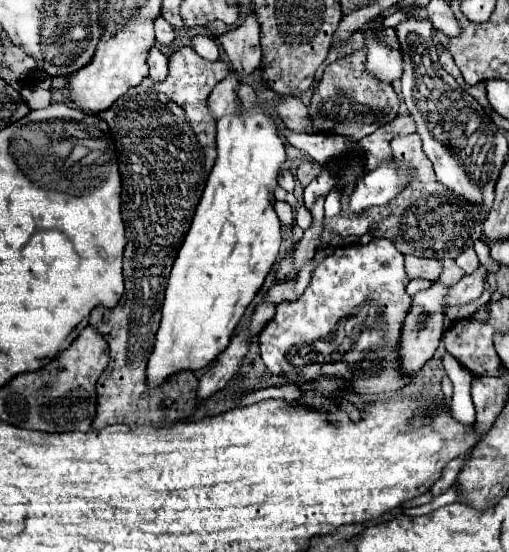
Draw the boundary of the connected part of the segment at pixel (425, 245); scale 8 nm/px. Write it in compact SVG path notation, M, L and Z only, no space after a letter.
M419 134L393 138L391 148L393 148L395 158L401 158L401 164L407 164L411 168L412 175L405 192L403 192L403 198L393 200L379 208L368 208L363 214L349 216L347 198L353 192L353 186L355 186L359 174L363 174L363 164L359 158L349 158L347 164L345 164L345 160L339 160L339 170L341 170L339 182L343 184L341 214L333 216L333 218L325 218L323 242L327 242L331 232L337 232L343 238L373 234L373 236L389 238L401 254L437 258L437 260L457 258L467 248L473 248L473 244L477 240L485 242L485 238L481 238L481 232L483 232L481 226L483 226L487 214L477 214L477 206L469 206L469 202L465 202L461 198L453 198L453 194L447 194L445 186L441 186L435 178L433 165L425 156Z

